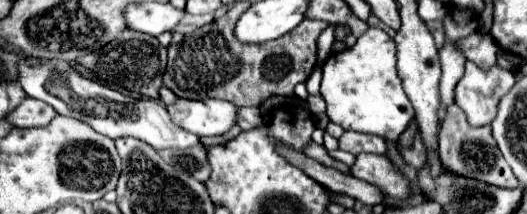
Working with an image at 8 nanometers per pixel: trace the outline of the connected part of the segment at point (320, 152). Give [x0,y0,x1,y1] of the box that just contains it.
[304,142,350,174]

